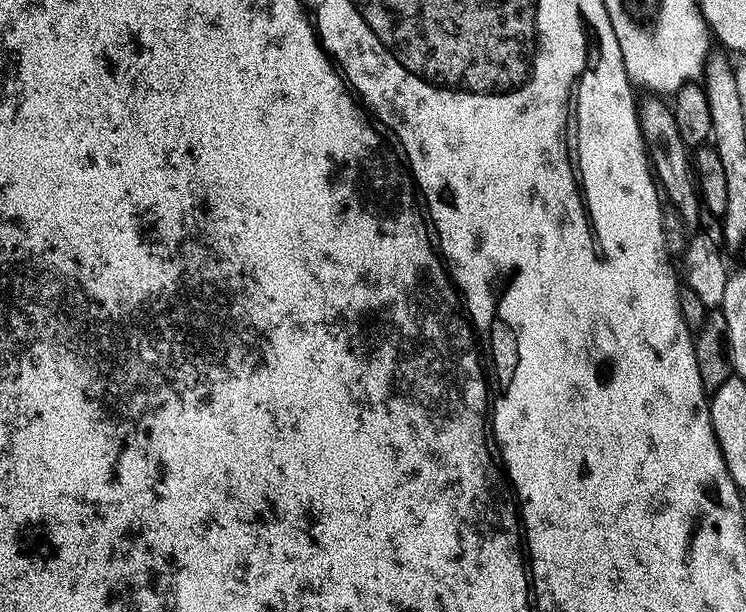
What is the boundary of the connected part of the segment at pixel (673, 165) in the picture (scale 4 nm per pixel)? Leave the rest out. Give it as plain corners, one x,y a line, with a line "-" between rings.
648,96
644,102
639,103
637,116
639,128
643,135
645,152
648,153
649,163
665,199
679,210
683,225
688,230
697,229
702,216
702,205
699,193
695,188
692,175
690,152
682,142
682,136
678,133
671,107
658,96

